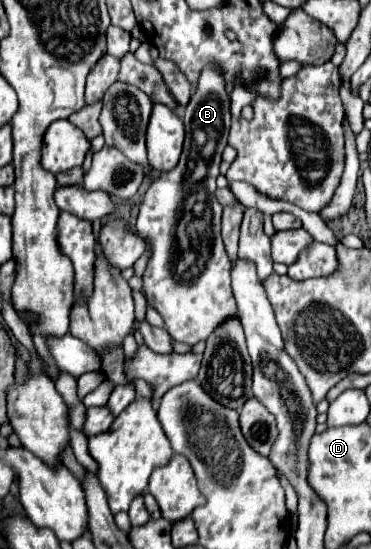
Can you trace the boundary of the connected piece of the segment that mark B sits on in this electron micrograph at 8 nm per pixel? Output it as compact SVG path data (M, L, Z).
M214 62L206 64L200 72L198 84L184 110L184 128L186 140L180 162L170 172L164 172L150 184L138 212L136 234L152 244L152 256L144 272L144 296L148 298L150 306L154 306L164 318L170 336L176 342L186 342L194 346L196 342L206 340L218 326L238 314L236 300L230 288L230 258L220 238L222 206L214 194L218 166L222 160L222 152L228 144L226 140L230 130L230 94L226 92L224 74Z

